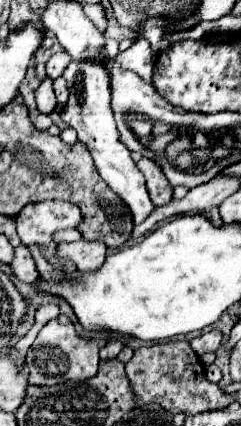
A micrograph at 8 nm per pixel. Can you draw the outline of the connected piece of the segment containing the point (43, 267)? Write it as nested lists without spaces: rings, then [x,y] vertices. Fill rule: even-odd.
[[[36,244],[28,245],[28,247],[35,261],[37,270],[40,273],[40,277],[62,281],[62,279],[64,279],[64,275],[62,275],[62,272],[59,269],[53,267],[52,264],[48,263],[48,261],[41,254],[39,248],[34,245]]]

